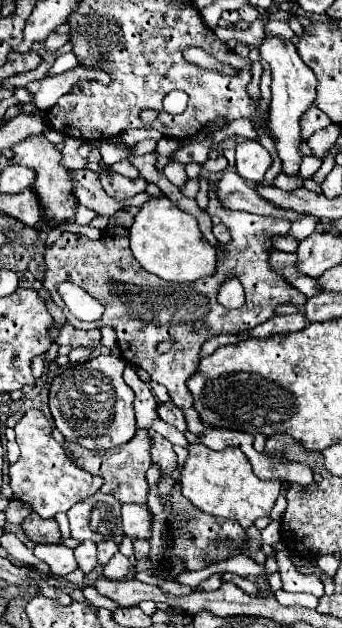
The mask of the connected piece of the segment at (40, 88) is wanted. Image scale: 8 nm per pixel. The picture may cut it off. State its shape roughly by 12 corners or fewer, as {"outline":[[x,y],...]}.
{"outline":[[77,66],[25,86],[39,110],[49,110],[81,78],[109,82],[103,70]]}

